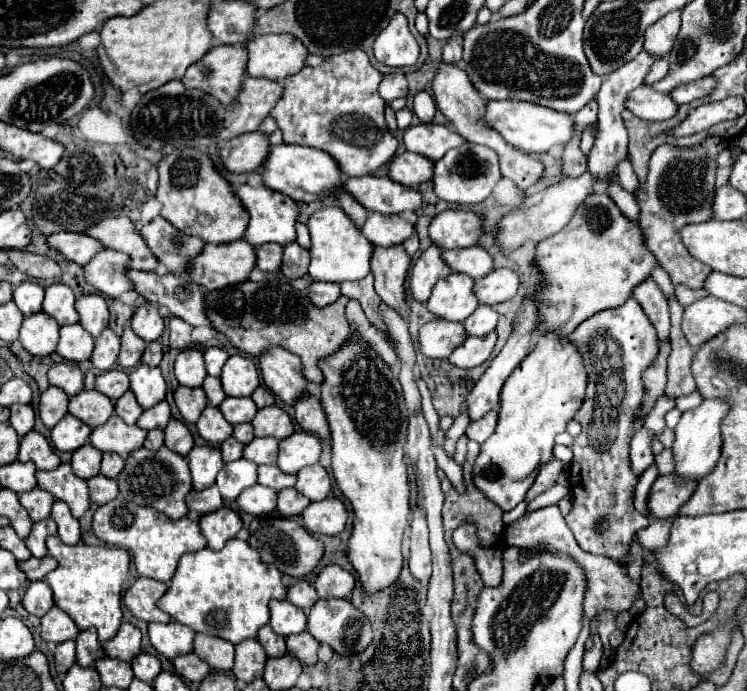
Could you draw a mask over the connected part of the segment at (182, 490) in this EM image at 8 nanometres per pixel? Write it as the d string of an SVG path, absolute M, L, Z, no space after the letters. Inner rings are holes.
M162 446L158 450L138 448L138 450L130 452L130 456L126 458L126 466L114 480L116 480L120 496L124 500L136 502L138 506L150 506L150 508L166 514L172 520L178 520L188 514L188 506L184 500L186 494L192 490L188 462L180 454L168 450L166 446Z

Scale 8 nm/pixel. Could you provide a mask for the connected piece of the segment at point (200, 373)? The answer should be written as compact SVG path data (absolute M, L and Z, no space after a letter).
M196 348L182 350L174 362L174 374L182 386L190 386L190 388L202 386L202 382L206 378L202 352Z

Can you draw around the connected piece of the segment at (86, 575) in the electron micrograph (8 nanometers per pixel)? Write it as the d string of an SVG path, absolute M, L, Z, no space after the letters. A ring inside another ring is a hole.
M50 536L46 540L46 546L48 554L58 560L58 568L46 576L46 582L54 592L56 606L70 614L70 618L76 622L80 630L96 628L100 642L114 638L122 620L120 592L130 568L128 552L124 548L108 546L68 546L58 536Z

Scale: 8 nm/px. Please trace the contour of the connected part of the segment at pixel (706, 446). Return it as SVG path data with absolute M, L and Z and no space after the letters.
M708 398L698 408L688 410L682 414L682 420L676 426L676 440L674 440L674 458L676 458L676 474L684 480L700 480L704 478L718 462L722 450L722 420L730 412L730 402L724 398Z

